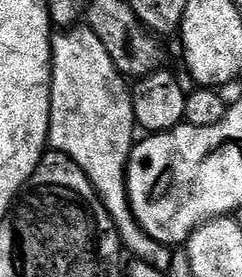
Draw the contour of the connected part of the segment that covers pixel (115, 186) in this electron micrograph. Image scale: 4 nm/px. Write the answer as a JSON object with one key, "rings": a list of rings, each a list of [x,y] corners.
{"rings":[[[76,25],[63,33],[52,36],[52,92],[50,93],[50,125],[48,126],[48,142],[51,150],[61,151],[71,156],[72,160],[82,168],[86,177],[100,194],[110,217],[120,230],[120,242],[137,255],[140,261],[156,261],[162,251],[161,244],[155,243],[142,228],[132,212],[132,202],[128,196],[128,159],[132,155],[134,140],[138,128],[134,117],[132,93],[125,76],[120,74],[110,53],[106,53],[106,45],[98,41],[98,37],[87,25]]]}

